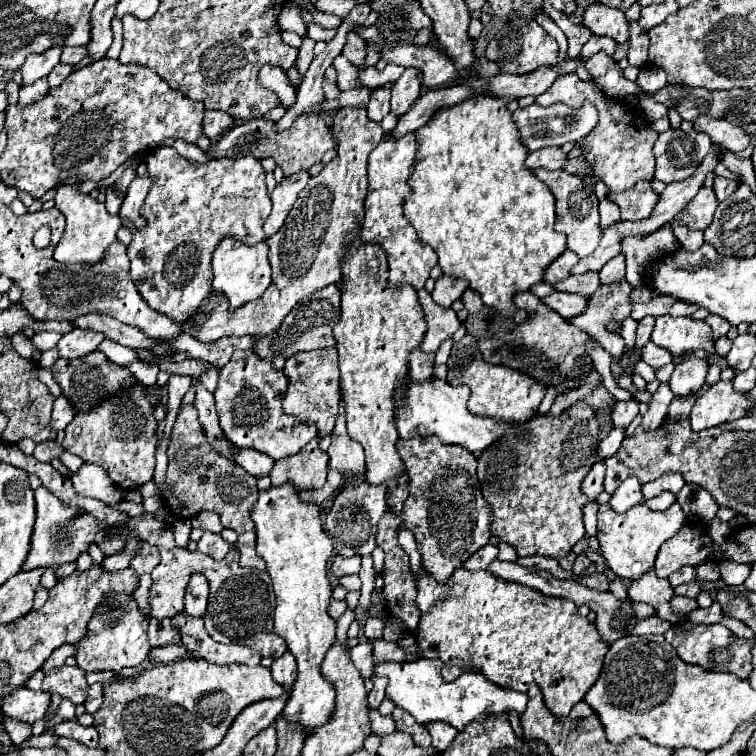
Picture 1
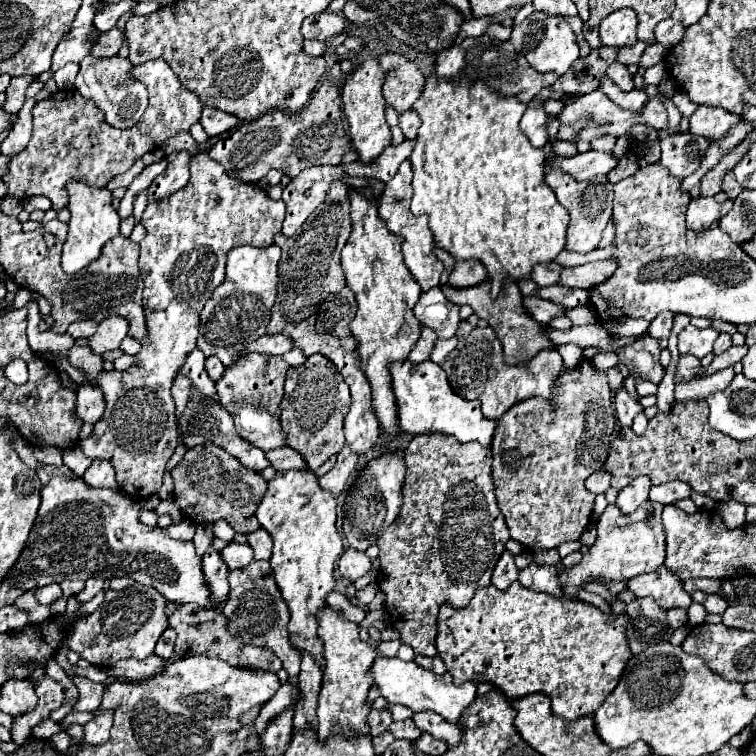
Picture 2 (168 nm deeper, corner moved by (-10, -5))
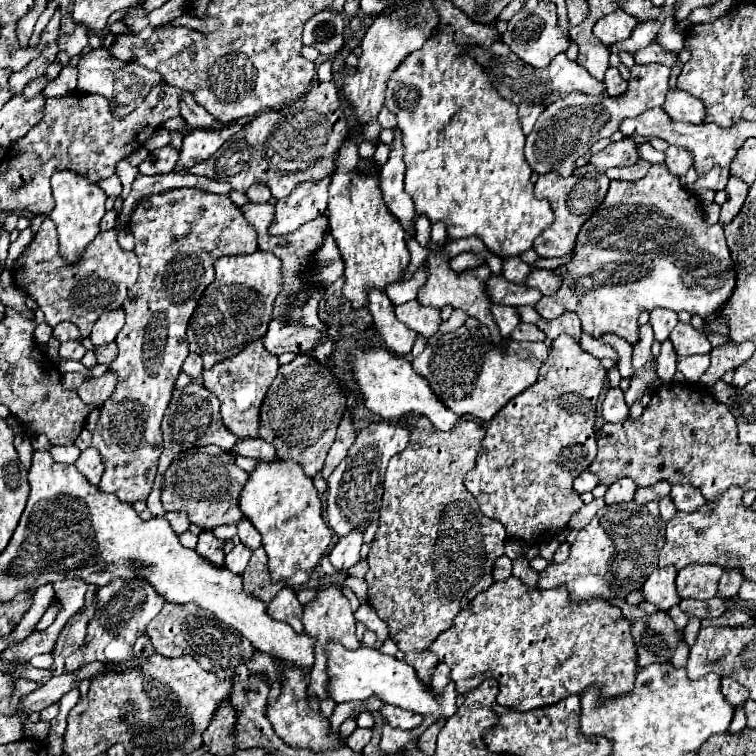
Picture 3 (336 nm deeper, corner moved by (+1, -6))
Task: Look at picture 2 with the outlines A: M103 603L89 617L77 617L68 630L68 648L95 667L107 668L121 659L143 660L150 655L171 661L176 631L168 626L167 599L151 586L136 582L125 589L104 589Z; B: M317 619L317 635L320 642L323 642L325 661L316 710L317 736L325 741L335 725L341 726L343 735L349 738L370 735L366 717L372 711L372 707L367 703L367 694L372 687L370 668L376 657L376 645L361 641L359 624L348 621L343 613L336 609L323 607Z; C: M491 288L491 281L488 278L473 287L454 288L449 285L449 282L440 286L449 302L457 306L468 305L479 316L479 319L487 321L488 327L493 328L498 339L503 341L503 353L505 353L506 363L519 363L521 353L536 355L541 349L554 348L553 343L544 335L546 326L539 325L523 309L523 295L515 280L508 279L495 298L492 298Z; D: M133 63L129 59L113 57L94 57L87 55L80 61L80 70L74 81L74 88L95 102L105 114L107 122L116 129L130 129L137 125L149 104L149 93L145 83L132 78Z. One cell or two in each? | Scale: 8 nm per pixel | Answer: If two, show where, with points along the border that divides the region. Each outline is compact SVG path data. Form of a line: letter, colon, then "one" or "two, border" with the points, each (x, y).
A: two, border (168, 626), (156, 641), (153, 649), (154, 653)
B: one
C: one
D: one

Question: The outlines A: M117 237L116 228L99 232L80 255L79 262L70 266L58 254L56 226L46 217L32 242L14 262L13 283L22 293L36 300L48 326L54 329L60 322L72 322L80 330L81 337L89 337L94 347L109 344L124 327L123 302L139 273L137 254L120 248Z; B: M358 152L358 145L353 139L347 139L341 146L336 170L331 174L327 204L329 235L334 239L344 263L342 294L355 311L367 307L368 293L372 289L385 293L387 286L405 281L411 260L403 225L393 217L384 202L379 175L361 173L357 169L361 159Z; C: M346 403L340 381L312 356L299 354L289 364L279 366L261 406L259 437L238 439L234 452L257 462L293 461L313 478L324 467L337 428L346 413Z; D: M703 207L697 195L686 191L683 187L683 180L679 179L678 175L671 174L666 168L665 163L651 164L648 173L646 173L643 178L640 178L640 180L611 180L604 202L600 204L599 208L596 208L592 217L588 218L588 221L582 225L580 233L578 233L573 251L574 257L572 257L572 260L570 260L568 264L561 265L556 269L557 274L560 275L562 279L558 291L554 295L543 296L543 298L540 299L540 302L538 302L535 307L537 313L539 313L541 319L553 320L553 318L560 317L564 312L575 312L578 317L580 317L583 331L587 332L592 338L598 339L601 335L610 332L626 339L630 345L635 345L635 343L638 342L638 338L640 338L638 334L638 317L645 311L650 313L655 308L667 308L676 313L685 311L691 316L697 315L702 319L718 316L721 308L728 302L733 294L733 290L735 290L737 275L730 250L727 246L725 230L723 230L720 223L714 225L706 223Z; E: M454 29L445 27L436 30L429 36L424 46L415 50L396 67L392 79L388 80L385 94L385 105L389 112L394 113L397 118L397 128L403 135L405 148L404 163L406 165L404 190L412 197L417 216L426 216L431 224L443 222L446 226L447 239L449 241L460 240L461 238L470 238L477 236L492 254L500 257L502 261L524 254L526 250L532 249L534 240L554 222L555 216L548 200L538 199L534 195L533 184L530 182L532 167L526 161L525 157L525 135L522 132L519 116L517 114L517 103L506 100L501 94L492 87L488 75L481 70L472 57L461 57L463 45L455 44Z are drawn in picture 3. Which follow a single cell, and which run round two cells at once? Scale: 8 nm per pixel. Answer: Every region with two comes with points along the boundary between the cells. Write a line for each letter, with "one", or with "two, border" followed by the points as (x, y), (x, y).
A: two, border (121, 309), (111, 309), (102, 313), (93, 323), (88, 334), (89, 336)
B: one
C: two, border (258, 437), (262, 437), (274, 446), (277, 458)
D: one
E: one

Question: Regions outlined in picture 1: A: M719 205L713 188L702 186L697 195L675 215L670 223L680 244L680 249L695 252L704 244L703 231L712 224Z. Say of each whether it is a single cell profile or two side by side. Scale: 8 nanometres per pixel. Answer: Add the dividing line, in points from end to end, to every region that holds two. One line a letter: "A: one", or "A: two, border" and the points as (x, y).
A: two, border (675, 219), (690, 229), (702, 231)

